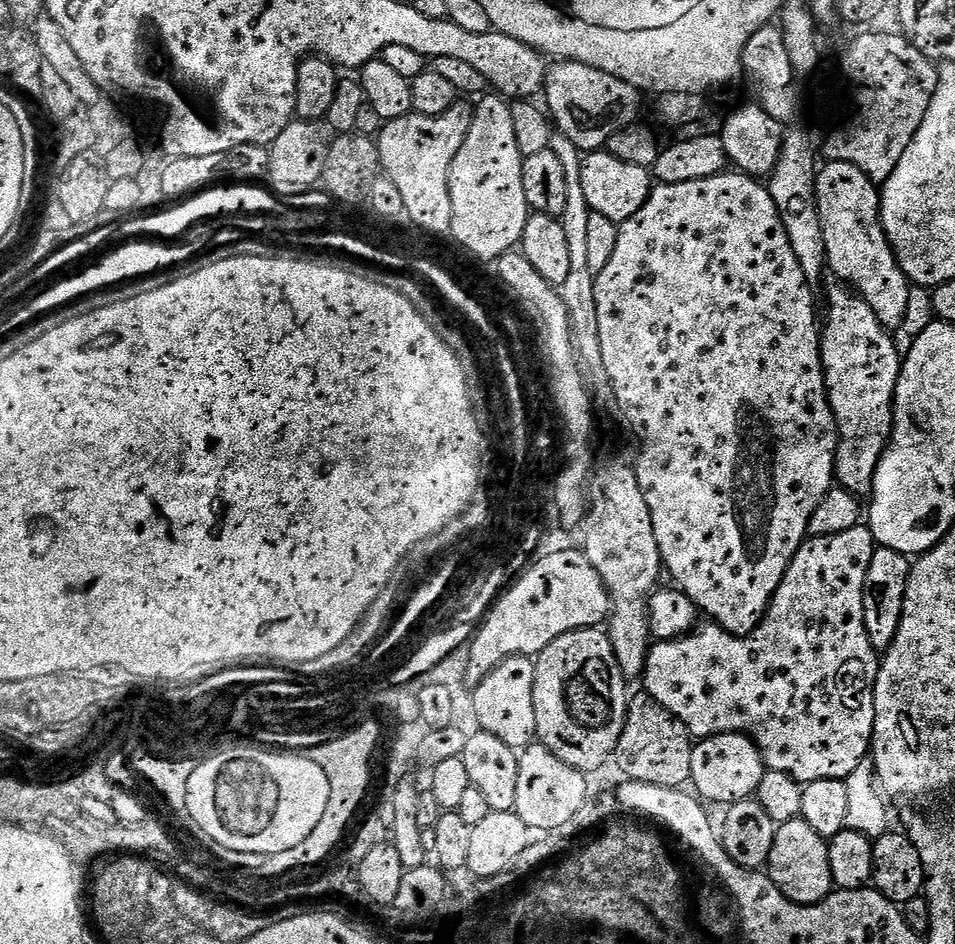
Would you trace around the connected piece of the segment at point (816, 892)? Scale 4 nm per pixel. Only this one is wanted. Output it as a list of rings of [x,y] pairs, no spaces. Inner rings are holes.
[[[791,820],[779,825],[773,848],[769,852],[766,873],[795,904],[818,904],[833,891],[832,871],[828,857],[828,840],[819,836],[805,820]]]

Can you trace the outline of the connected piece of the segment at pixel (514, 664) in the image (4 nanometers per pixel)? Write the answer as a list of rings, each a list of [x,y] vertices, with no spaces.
[[[512,656],[503,660],[481,684],[475,685],[472,691],[472,712],[476,715],[479,731],[494,734],[502,738],[506,746],[523,750],[537,739],[536,711],[534,710],[534,678],[536,665],[529,657]]]

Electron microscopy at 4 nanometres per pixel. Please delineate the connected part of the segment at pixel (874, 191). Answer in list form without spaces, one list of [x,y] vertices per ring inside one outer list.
[[[834,160],[825,165],[816,177],[816,201],[822,218],[822,234],[826,238],[827,271],[831,275],[833,272],[841,285],[865,300],[885,328],[903,329],[913,285],[902,270],[880,221],[881,189],[850,162]]]

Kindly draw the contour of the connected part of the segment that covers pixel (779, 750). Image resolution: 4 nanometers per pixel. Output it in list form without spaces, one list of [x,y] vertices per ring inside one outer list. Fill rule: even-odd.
[[[866,526],[846,530],[842,534],[833,536],[814,536],[804,541],[798,554],[790,562],[778,590],[772,596],[772,602],[764,613],[764,621],[755,628],[749,636],[737,638],[724,631],[715,622],[704,622],[695,632],[677,640],[662,640],[653,643],[648,649],[648,661],[642,673],[644,680],[643,691],[654,697],[670,714],[681,720],[693,737],[705,738],[714,735],[724,735],[727,732],[739,732],[755,741],[764,757],[764,763],[771,771],[785,772],[798,781],[801,786],[810,782],[818,782],[822,778],[847,780],[850,773],[856,769],[863,760],[869,759],[874,734],[874,690],[876,689],[876,675],[880,669],[880,660],[876,648],[866,634],[864,621],[864,587],[866,586],[866,570],[870,570],[870,558],[876,553],[878,545],[872,537],[872,531]],[[840,616],[856,617],[852,620],[852,632],[840,632]]]

